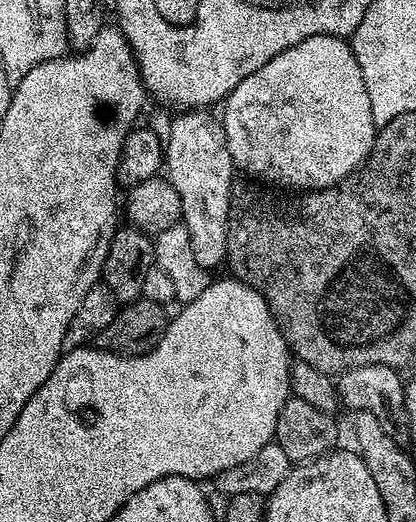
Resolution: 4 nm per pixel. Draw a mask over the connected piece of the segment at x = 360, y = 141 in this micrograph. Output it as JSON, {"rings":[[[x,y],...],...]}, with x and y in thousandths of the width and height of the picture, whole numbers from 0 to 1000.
{"rings":[[[755,67],[666,102],[666,109],[627,125],[618,140],[589,148],[589,155],[555,174],[531,211],[536,253],[567,322],[596,337],[654,352],[673,351],[661,352],[673,360],[764,362],[805,356],[882,307],[906,257],[897,209],[887,209],[877,148],[868,148],[868,125],[858,125],[841,80],[810,67]]]}

